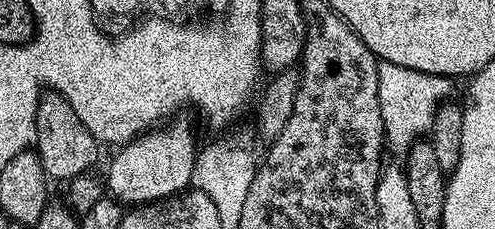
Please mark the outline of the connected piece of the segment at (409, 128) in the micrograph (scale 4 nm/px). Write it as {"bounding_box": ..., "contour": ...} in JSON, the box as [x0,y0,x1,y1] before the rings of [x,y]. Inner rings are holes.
{"bounding_box":[378,61,457,155],"contour":[[[389,61],[378,63],[378,101],[382,111],[385,142],[399,155],[407,154],[415,141],[422,136],[426,120],[439,109],[440,99],[450,99],[456,91],[457,82],[451,77],[436,76],[433,73],[418,72],[399,67]]]}

